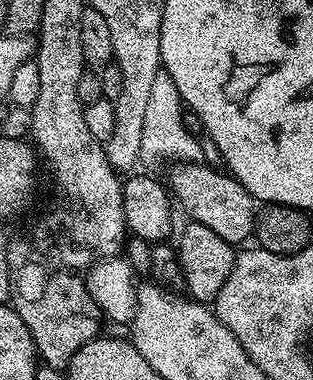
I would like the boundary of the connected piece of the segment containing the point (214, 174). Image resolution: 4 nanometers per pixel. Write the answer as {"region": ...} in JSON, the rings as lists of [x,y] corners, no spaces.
{"region":[[[181,164],[176,167],[171,182],[171,194],[176,205],[181,206],[190,215],[192,221],[203,224],[215,232],[215,236],[223,236],[223,240],[240,244],[254,237],[258,211],[255,209],[253,195],[246,192],[243,184],[232,174],[212,170],[206,164]]]}

